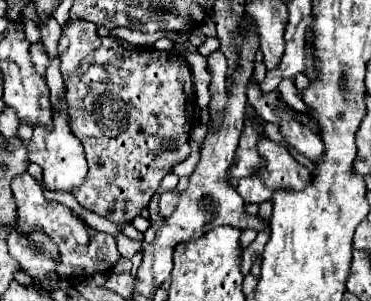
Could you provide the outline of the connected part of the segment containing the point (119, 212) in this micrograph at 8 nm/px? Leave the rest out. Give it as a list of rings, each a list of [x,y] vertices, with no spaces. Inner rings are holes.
[[[69,20],[63,26],[59,40],[61,72],[67,80],[69,124],[71,132],[85,146],[89,174],[87,180],[75,188],[77,202],[111,222],[127,222],[139,216],[151,202],[161,178],[189,156],[189,136],[195,126],[195,88],[187,60],[175,50],[154,52],[130,51],[115,44],[113,38],[101,38],[95,24],[86,20]],[[163,142],[175,142],[175,150],[165,150]]]

